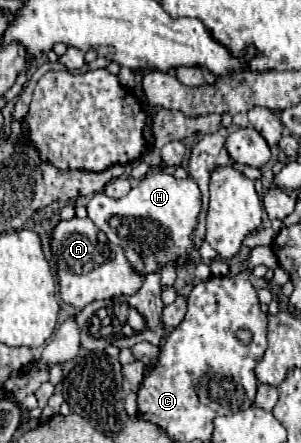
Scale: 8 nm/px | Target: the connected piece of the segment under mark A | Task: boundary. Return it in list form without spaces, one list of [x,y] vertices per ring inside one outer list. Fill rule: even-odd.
[[[72,218],[60,222],[52,236],[52,254],[58,264],[60,296],[66,304],[84,308],[94,300],[118,298],[120,294],[132,296],[144,284],[144,274],[138,272],[126,258],[120,246],[110,244],[110,240],[94,226],[90,218]]]

